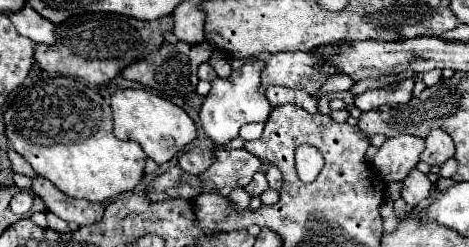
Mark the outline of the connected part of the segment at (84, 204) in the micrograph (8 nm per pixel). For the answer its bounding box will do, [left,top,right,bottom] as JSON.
[31,176,103,226]

